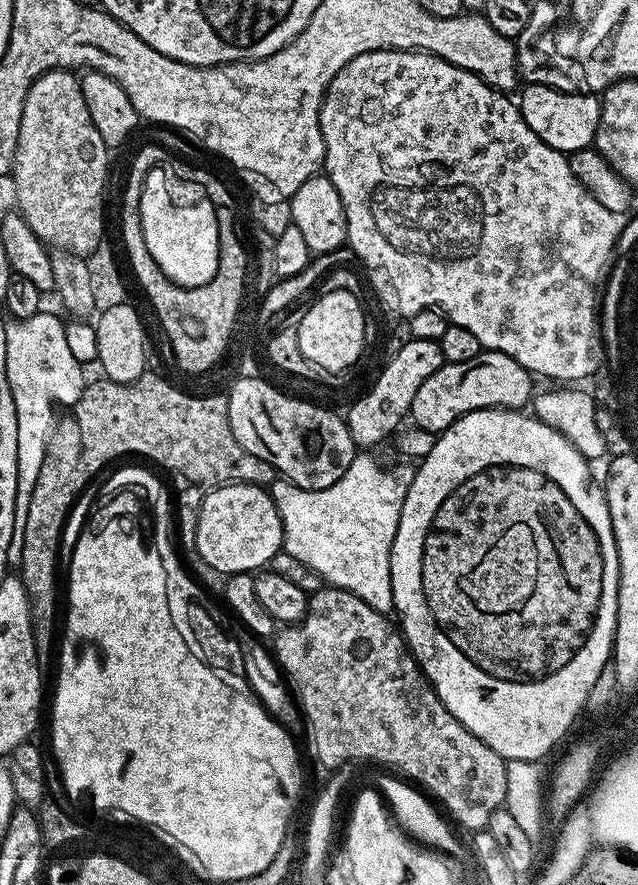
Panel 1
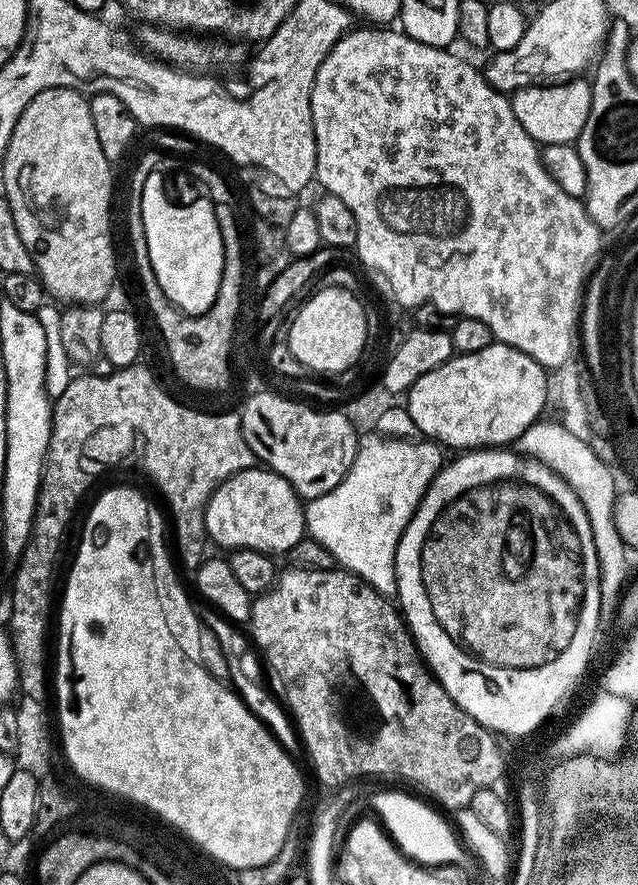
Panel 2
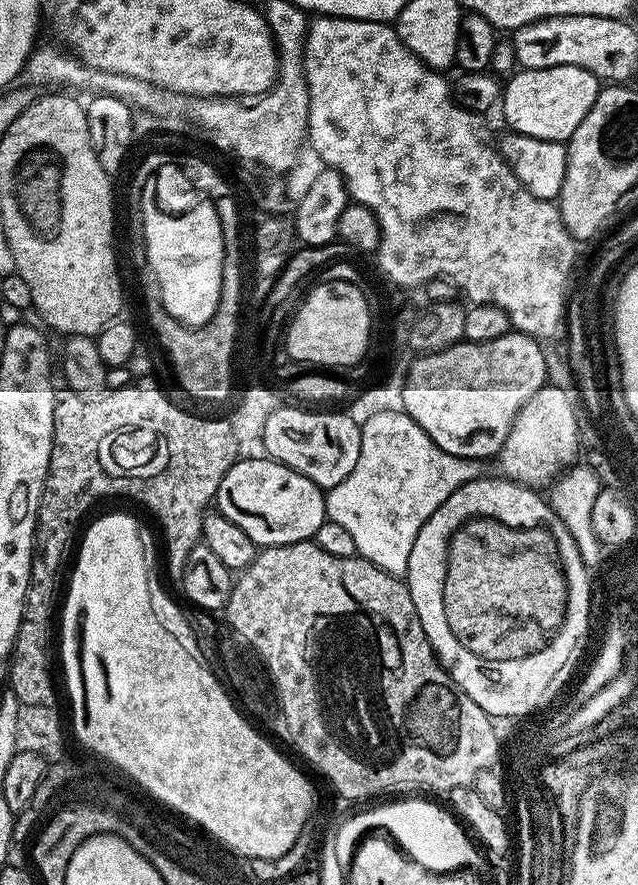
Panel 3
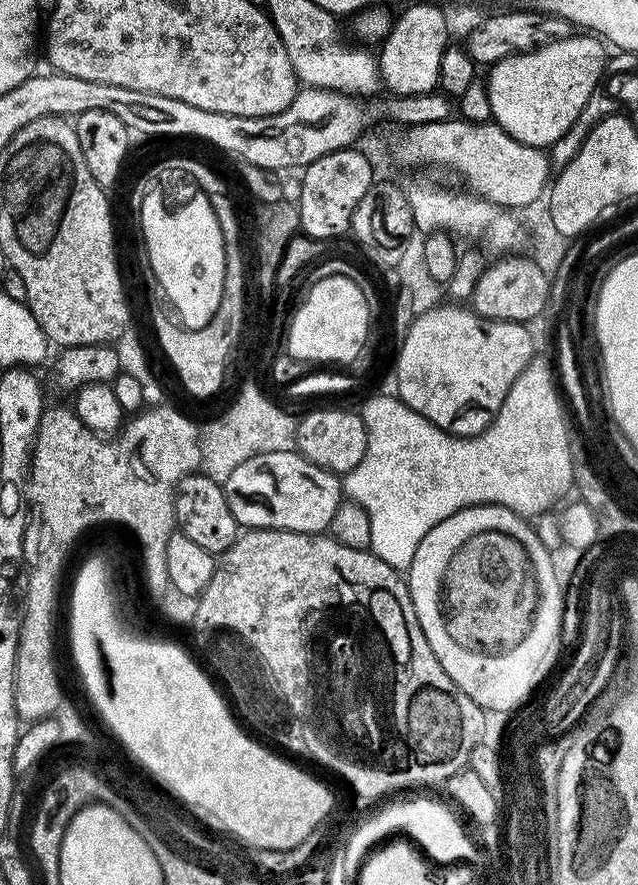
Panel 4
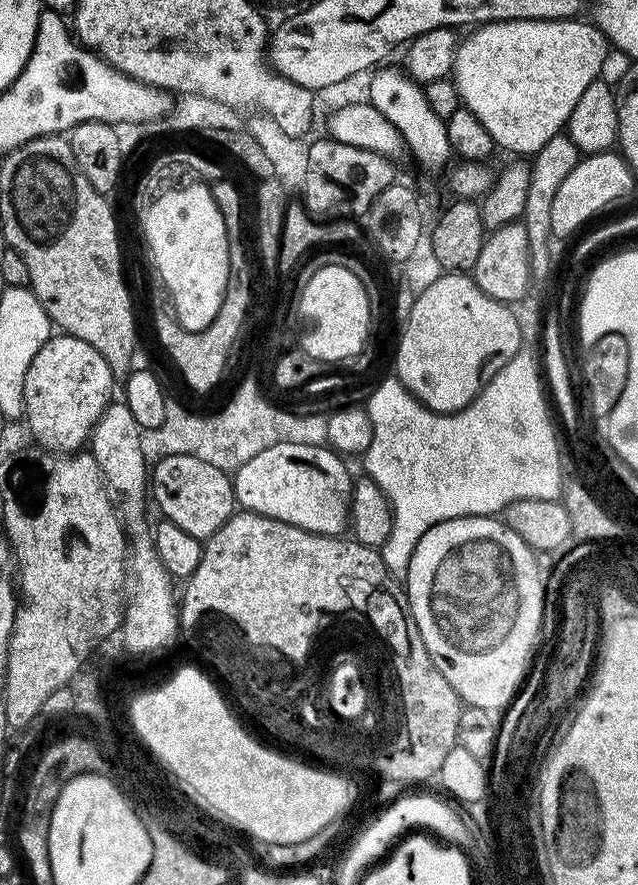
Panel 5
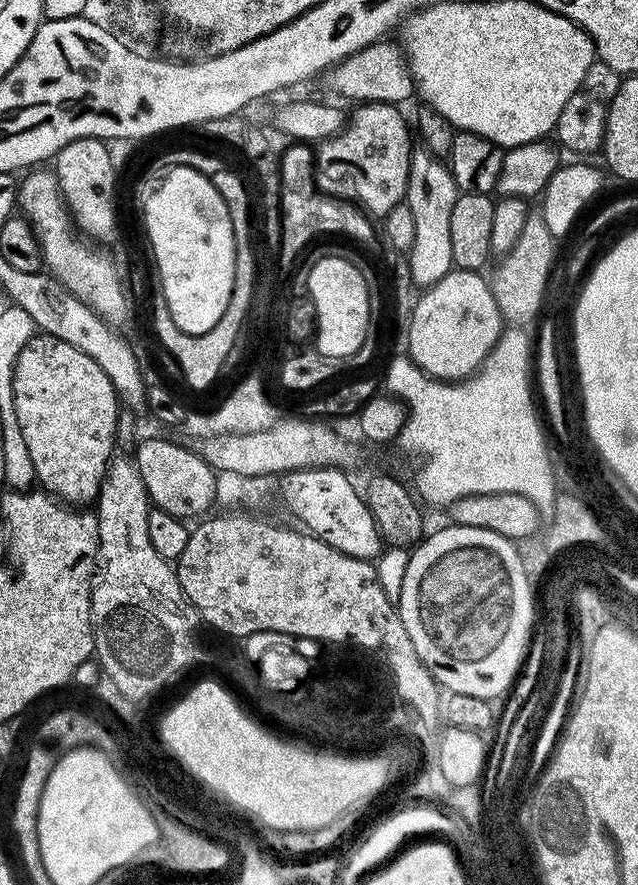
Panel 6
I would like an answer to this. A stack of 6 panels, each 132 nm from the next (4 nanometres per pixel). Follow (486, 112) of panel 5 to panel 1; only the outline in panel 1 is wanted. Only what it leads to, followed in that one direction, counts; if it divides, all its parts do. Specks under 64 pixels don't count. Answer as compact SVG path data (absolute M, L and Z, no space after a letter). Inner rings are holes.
M545 84L523 85L524 93L518 96L518 107L526 126L552 148L571 154L589 147L595 141L600 117L600 101L595 95L583 92L559 92Z

